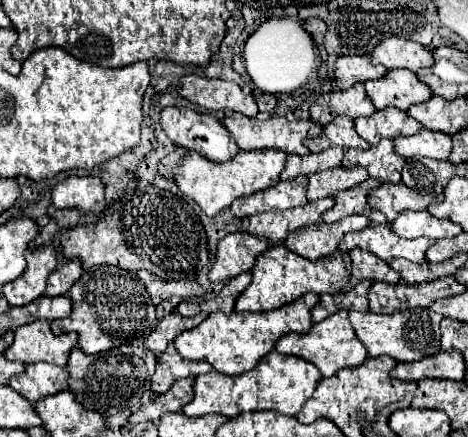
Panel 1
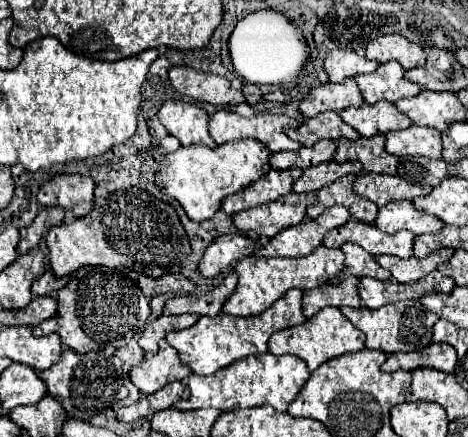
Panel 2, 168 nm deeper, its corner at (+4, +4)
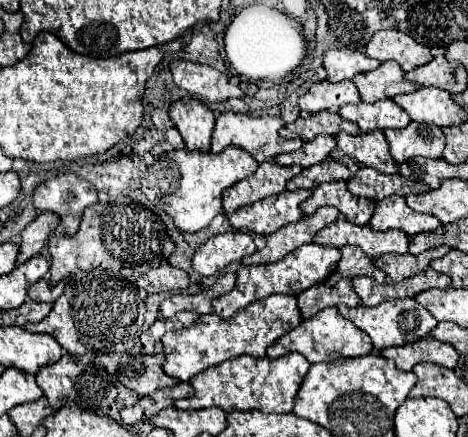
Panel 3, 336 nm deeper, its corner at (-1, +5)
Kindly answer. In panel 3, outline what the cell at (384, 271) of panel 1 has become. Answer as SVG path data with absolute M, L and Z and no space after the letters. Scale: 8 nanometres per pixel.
M343 246L341 252L343 252L343 256L337 264L337 270L343 276L349 276L349 278L371 276L377 282L385 282L385 274L377 266L373 266L373 260L369 260L363 250L359 250L357 246Z

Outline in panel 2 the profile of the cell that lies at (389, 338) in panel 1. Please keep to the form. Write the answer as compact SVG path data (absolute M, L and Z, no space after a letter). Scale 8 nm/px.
M398 301L388 303L380 309L368 309L368 307L340 307L340 311L352 321L354 327L358 327L366 335L366 347L384 351L386 355L398 353L398 351L420 351L430 345L432 341L432 327L438 321L432 311L424 309L420 301Z

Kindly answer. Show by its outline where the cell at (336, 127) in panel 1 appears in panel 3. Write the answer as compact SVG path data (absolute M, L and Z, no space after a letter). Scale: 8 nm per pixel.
M317 112L317 114L301 114L293 124L281 128L285 138L301 138L303 142L313 140L319 134L337 136L341 132L341 116L337 112Z

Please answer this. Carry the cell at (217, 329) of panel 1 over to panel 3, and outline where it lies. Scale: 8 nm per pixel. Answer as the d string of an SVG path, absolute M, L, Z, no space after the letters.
M273 294L269 298L263 298L261 302L249 304L245 310L237 312L231 320L217 318L215 314L199 316L199 320L189 326L181 328L177 332L169 332L163 336L165 346L165 372L187 382L193 376L205 372L211 366L217 366L229 358L251 354L257 358L263 358L267 348L279 340L283 334L299 326L301 314L297 308L297 298L293 294Z

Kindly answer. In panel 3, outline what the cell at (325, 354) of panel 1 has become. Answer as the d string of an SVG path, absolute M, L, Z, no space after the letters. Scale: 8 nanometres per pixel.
M325 308L325 310L319 310L313 318L303 320L291 332L283 334L267 350L267 356L269 358L279 358L279 356L285 356L289 352L299 352L311 364L317 364L317 362L331 362L331 360L341 358L341 356L363 356L363 354L369 354L371 350L373 350L371 340L367 338L367 334L363 330L359 330L357 326L353 326L353 322L343 318L337 308Z

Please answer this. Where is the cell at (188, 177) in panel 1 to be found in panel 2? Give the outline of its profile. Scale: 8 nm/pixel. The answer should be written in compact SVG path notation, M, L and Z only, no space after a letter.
M254 139L224 143L218 145L216 149L208 149L204 145L180 147L178 151L168 153L162 159L162 167L156 173L158 187L168 197L176 199L192 221L196 223L208 221L220 209L224 197L244 189L252 181L260 179L264 171L270 169L268 159L270 151L262 143L256 143Z

